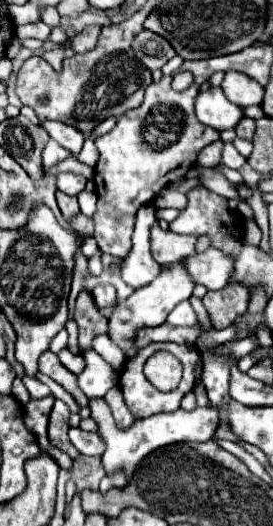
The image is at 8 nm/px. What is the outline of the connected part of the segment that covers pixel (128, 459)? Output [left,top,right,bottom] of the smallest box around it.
[89,399,221,475]

